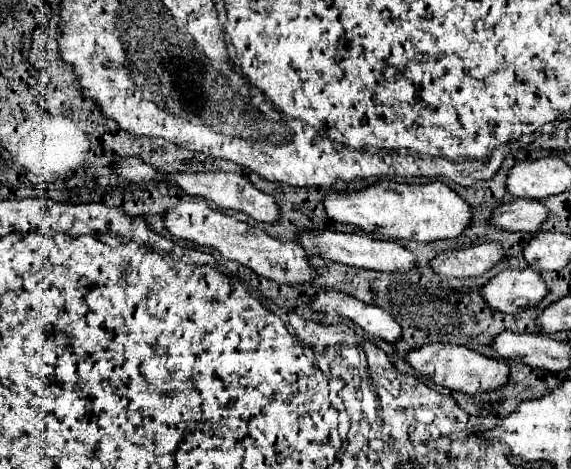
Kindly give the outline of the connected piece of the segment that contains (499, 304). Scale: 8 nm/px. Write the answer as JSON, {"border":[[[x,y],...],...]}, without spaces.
{"border":[[[504,269],[482,285],[480,295],[484,303],[500,313],[516,313],[524,307],[534,307],[548,293],[538,271]]]}

